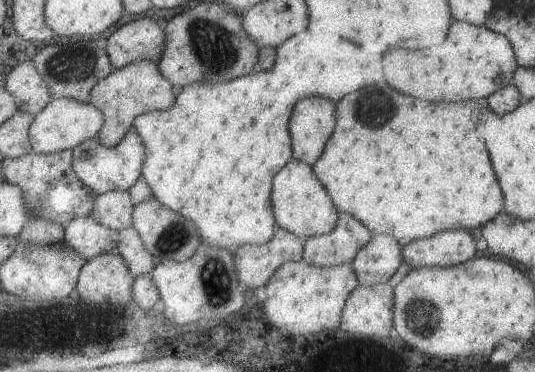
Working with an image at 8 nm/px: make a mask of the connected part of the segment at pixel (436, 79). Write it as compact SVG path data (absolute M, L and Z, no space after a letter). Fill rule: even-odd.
M452 21L449 34L441 46L427 50L397 50L391 48L383 54L383 76L387 84L401 94L409 94L421 100L467 100L467 98L488 98L506 85L512 85L517 68L515 56L505 36L492 32L484 25L474 26L462 21Z

